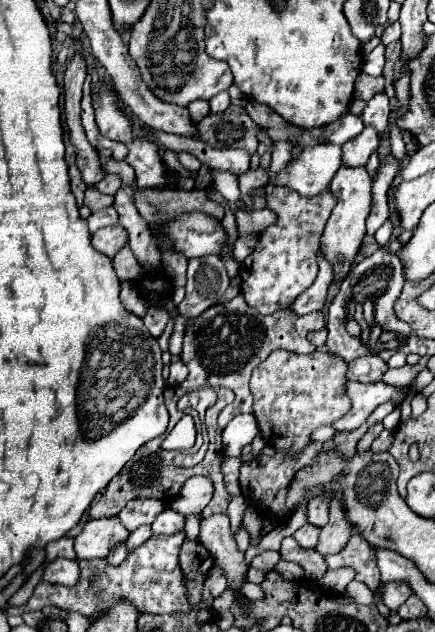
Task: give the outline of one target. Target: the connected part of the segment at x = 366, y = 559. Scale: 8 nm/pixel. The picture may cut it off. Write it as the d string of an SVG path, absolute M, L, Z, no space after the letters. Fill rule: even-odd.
M355 534L349 540L347 548L343 548L339 554L327 556L325 562L327 562L329 568L351 566L357 572L355 580L367 584L367 588L373 594L381 594L383 586L381 586L381 578L379 578L379 570L377 570L377 564L375 564L373 550L371 550L371 546L359 534Z

